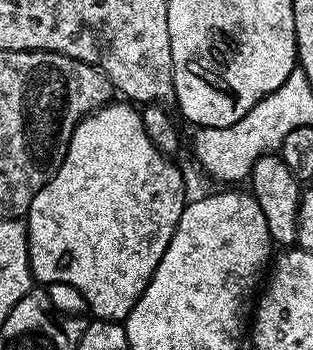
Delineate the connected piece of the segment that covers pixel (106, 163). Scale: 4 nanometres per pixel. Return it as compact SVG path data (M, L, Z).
M109 101L103 107L98 108L97 111L92 112L91 115L86 115L80 120L79 125L76 126L70 137L70 145L66 149L66 157L62 161L58 173L54 173L52 180L34 197L26 216L26 226L28 228L30 269L32 270L33 280L37 284L65 283L66 286L73 287L88 302L89 309L93 311L91 314L95 318L123 321L128 318L128 315L134 309L134 305L142 297L146 285L154 277L154 269L158 269L158 261L162 261L162 253L166 253L166 249L174 237L176 226L186 206L186 198L184 199L183 173L172 164L173 160L169 156L163 155L156 148L154 141L150 141L150 137L146 135L140 111L131 102L116 102Z

